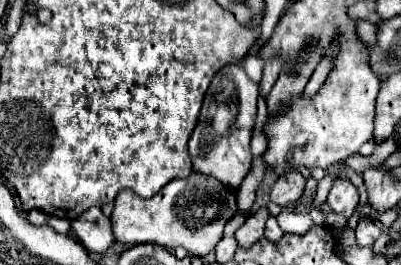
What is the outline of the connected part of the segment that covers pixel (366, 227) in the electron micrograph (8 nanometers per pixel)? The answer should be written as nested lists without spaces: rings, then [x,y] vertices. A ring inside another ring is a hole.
[[[361,219],[355,227],[355,241],[357,247],[369,247],[375,243],[375,239],[381,235],[381,229],[377,225],[373,225],[369,219]]]

